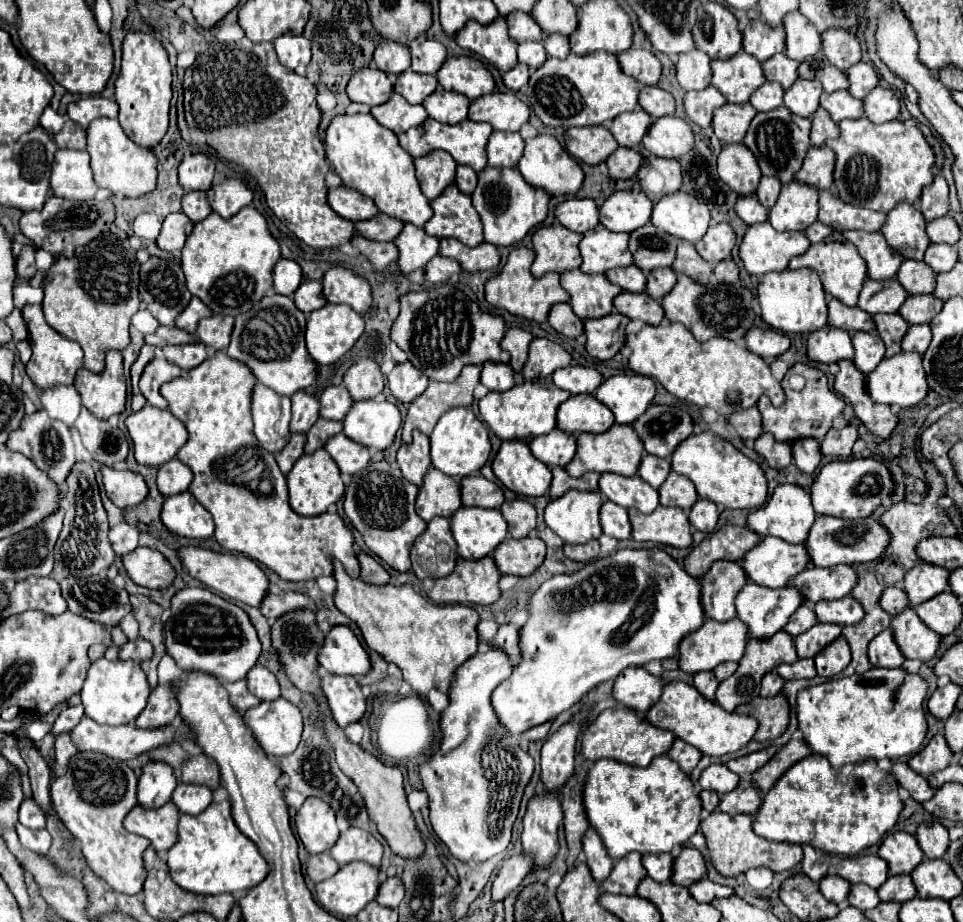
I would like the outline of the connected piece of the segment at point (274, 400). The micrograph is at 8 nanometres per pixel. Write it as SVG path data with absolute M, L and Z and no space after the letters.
M256 384L252 392L254 434L262 448L278 454L290 438L290 398L276 394L264 384Z

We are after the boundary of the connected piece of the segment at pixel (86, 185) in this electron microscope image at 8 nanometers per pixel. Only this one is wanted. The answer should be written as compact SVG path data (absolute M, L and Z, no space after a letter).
M58 150L52 166L50 186L54 196L68 200L90 200L96 194L96 182L90 170L88 152Z

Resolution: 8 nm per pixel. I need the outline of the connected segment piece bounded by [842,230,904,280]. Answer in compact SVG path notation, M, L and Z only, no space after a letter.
M844 230L842 236L858 248L860 256L868 264L868 278L872 280L894 278L900 264L904 262L904 256L900 256L900 252L892 252L880 232L870 234L862 230Z

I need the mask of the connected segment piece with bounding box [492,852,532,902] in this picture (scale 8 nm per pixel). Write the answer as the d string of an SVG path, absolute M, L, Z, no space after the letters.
M524 852L504 858L502 868L498 870L498 876L492 884L492 900L502 902L508 892L512 892L514 888L520 886L520 882L530 872L530 868L532 868L532 860L528 860L528 856L524 856Z

